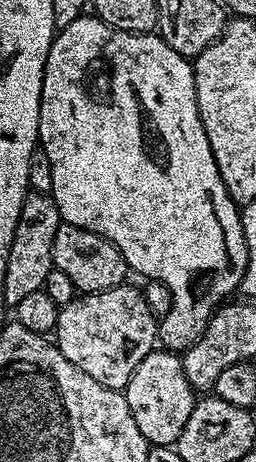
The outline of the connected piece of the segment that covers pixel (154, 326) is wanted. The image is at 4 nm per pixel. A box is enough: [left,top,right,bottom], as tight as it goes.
[54,285,158,391]

